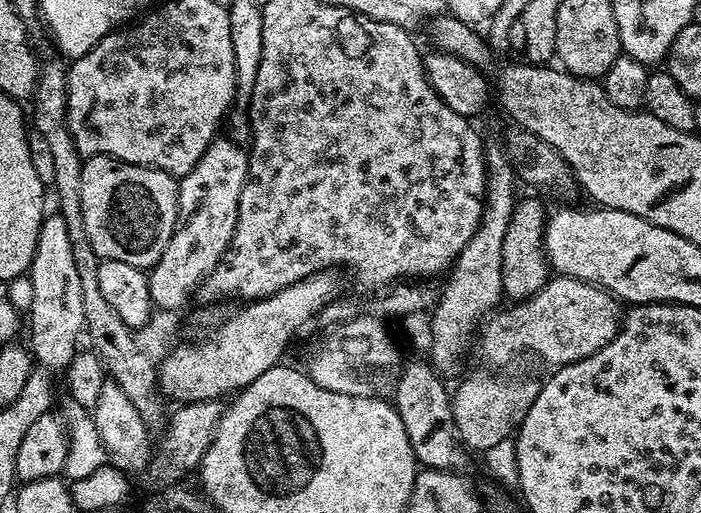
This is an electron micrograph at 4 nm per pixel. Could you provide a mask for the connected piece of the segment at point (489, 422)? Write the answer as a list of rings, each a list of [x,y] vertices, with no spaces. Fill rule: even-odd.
[[[488,372],[466,377],[450,396],[452,417],[460,443],[465,449],[472,451],[473,448],[477,454],[483,454],[502,439],[511,437],[526,418],[526,410],[530,410],[540,385],[539,379],[507,380],[504,376],[491,376]]]

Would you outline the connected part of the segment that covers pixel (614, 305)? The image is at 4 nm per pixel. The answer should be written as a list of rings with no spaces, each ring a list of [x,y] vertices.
[[[559,274],[529,300],[507,306],[491,313],[478,329],[480,352],[492,364],[508,364],[523,352],[533,352],[551,366],[573,364],[602,350],[620,333],[622,323],[621,301],[606,289]]]

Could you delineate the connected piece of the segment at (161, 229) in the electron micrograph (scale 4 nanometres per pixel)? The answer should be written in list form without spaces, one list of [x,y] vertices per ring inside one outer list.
[[[89,156],[82,163],[82,222],[86,226],[86,238],[94,246],[101,260],[126,262],[135,268],[150,270],[162,258],[166,246],[176,229],[178,218],[178,194],[180,185],[177,177],[157,168],[141,164],[127,164],[113,156]]]

